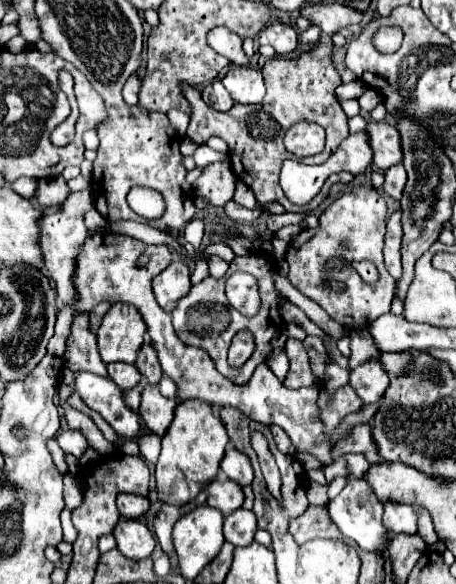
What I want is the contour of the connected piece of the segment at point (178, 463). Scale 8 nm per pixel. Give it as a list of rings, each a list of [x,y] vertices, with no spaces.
[[[186,399],[176,405],[174,419],[162,437],[162,453],[156,463],[156,489],[164,503],[184,505],[214,479],[228,443],[226,429],[214,407],[206,401]]]

